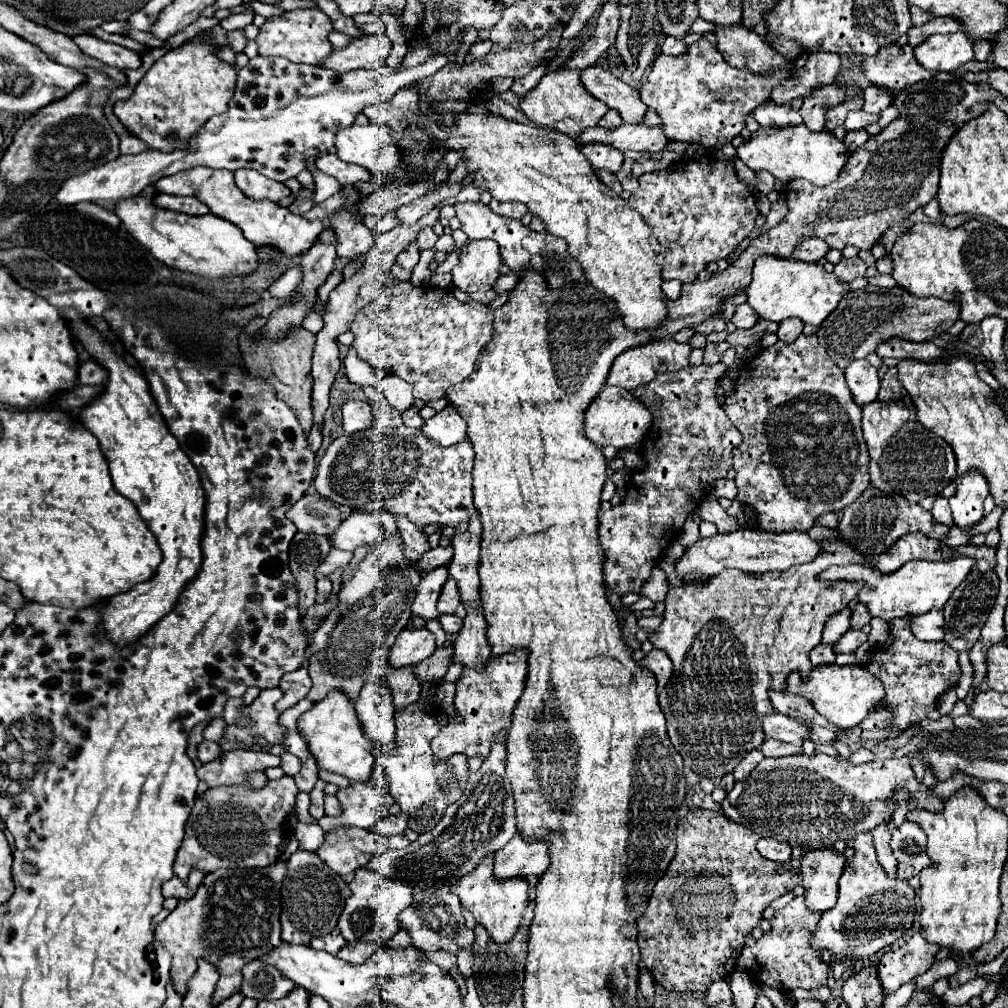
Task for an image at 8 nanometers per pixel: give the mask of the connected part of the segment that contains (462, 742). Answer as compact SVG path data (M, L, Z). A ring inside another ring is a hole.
M522 649L490 659L482 673L464 667L464 675L456 683L456 695L454 695L454 709L462 717L462 723L440 729L440 733L432 741L432 751L436 755L436 761L444 761L456 753L462 753L466 757L478 755L486 759L496 735L508 733L512 711L524 691L526 671L528 671L526 653Z

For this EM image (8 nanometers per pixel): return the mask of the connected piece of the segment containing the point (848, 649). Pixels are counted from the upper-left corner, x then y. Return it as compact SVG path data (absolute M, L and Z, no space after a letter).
M846 631L836 643L834 643L834 651L836 651L836 655L840 655L840 653L854 653L864 641L868 639L868 635L866 633L862 633L862 631Z

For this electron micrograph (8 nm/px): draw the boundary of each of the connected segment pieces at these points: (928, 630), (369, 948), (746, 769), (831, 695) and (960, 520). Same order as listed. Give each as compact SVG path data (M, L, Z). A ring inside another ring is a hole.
M928 611L924 615L916 615L910 623L912 633L920 641L942 641L944 631L942 631L944 615L942 611Z
M366 941L348 943L344 949L338 951L338 959L344 959L346 963L352 963L352 965L360 965L382 947L384 945L380 945L380 943L366 943Z
M760 749L750 751L750 753L738 763L738 767L734 769L734 777L736 777L736 781L744 781L744 779L752 773L752 769L754 769L762 759L764 759L764 753L762 753Z
M822 665L810 673L810 681L806 683L798 673L792 673L786 679L786 691L810 699L816 711L840 729L852 729L858 723L862 723L864 717L870 711L874 711L884 699L884 685L862 665L846 665L846 667Z
M968 471L954 479L956 495L950 497L952 521L956 527L968 531L984 517L984 499L988 497L988 483L978 471Z

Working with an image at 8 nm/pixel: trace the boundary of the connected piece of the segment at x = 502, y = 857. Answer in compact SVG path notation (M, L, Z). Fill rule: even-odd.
M516 833L506 843L506 847L496 851L494 855L494 875L500 881L524 875L540 877L548 865L550 865L548 845L544 845L542 841L526 843L520 837L520 833Z

